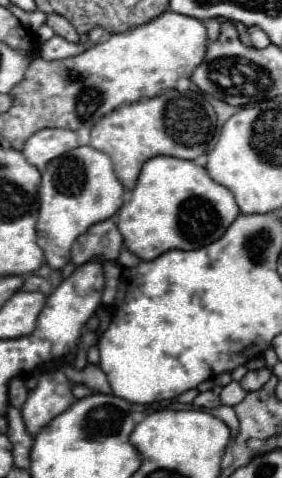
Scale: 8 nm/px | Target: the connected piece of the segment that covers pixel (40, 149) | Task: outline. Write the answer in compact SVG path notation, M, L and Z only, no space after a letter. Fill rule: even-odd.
M43 129L35 133L23 147L25 159L39 171L45 171L47 163L69 149L79 147L79 137L71 129Z

